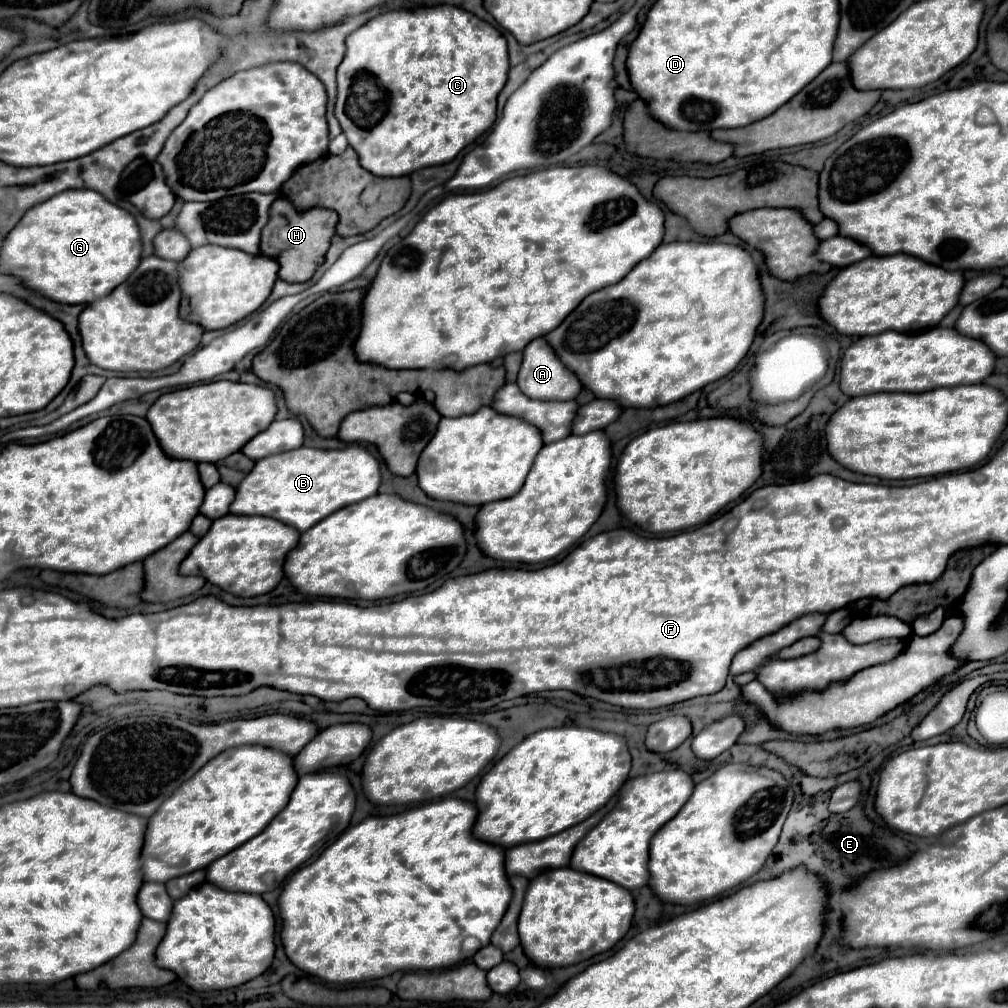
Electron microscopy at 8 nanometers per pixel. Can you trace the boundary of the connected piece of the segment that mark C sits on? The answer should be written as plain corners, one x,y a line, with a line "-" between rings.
440,5
440,7
426,7
416,11
392,11
382,13
356,29
346,39
346,57
338,65
338,99
334,105
334,115
340,121
340,127
348,139
348,145
358,153
360,165
370,171
376,177
402,177
410,175
418,169
432,167
432,165
444,165
450,163
466,145
470,145
478,135
482,135
496,119
496,97
502,91
504,83
508,79
508,51
506,51
506,39
500,35
498,29
488,25
486,21
478,19
476,15
462,11
452,5

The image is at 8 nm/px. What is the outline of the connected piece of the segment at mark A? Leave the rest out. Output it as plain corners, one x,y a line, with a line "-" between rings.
538,337
538,339
530,341
528,349
524,349
524,361
522,361
516,383
522,389
522,393
532,397
532,399
560,399
560,401
566,401
566,399
574,399
582,389
580,379
574,377
574,373
560,361
556,351
550,347
550,343
544,337

